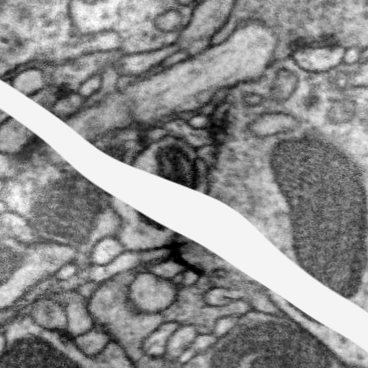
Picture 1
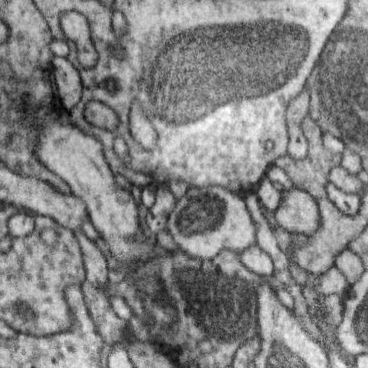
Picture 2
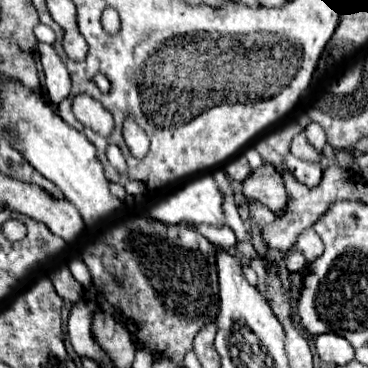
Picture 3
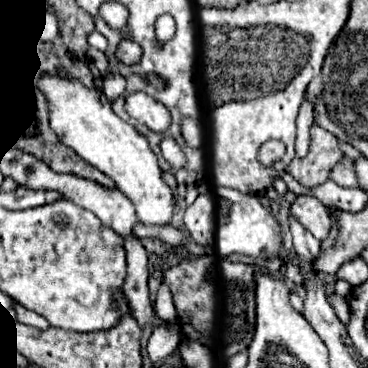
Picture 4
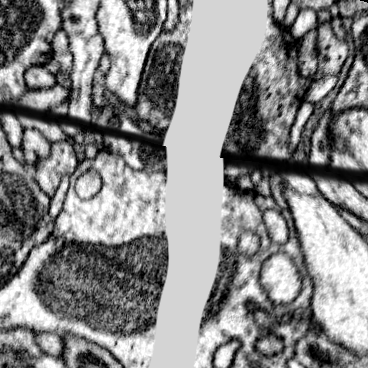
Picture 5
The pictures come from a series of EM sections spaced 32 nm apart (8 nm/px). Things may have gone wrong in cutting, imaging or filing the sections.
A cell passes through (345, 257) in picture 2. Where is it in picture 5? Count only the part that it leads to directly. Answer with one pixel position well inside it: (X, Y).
(38, 76)

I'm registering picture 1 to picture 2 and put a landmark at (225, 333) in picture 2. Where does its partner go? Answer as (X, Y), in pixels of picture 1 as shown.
(39, 208)

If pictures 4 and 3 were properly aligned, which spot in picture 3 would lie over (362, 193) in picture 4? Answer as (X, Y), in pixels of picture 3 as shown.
(317, 163)

